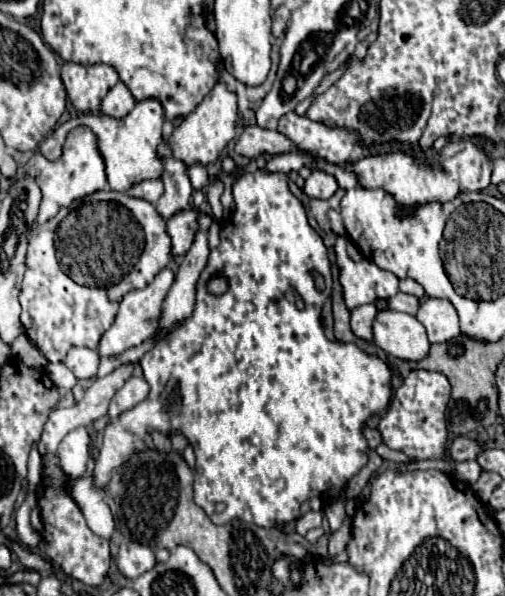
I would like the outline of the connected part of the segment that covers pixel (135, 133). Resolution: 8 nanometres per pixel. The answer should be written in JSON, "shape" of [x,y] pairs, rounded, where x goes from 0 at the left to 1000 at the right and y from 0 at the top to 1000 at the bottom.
{"shape":[[[283,166],[283,169],[271,169],[267,180],[240,200],[228,200],[216,193],[180,193],[176,190],[176,193],[156,193],[149,200],[129,203],[77,243],[77,257],[101,270],[117,267],[117,260],[125,257],[125,240],[129,240],[133,223],[152,210],[172,210],[176,216],[184,216],[184,223],[196,233],[200,260],[208,263],[216,314],[224,320],[251,320],[267,307],[319,297],[323,267],[315,267],[311,247],[315,247],[315,240],[323,240],[323,206],[327,206],[323,176],[311,166]]]}

